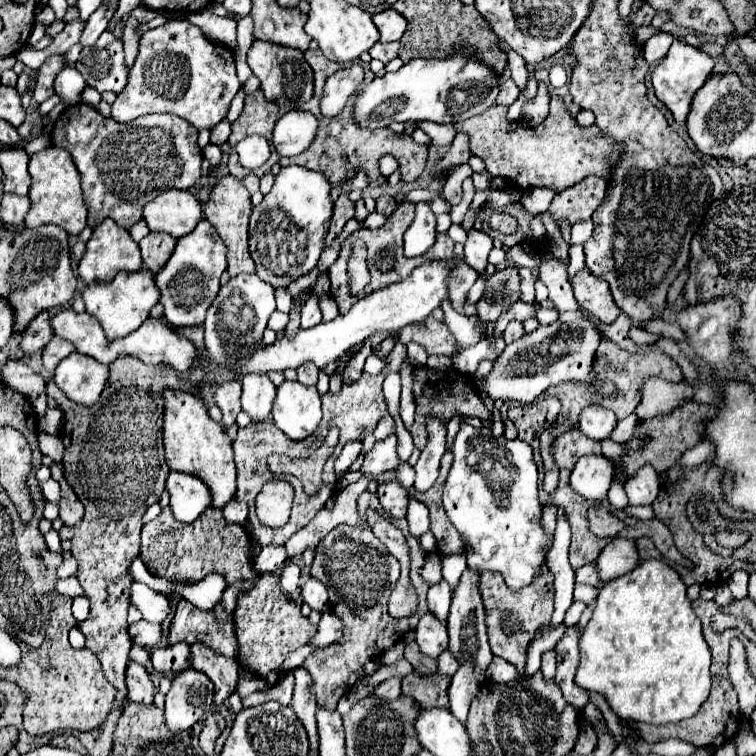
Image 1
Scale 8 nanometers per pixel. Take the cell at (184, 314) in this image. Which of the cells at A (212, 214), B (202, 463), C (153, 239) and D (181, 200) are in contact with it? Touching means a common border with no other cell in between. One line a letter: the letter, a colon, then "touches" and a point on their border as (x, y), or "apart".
A: touches (221, 237)
B: apart
C: touches (168, 257)
D: touches (191, 230)

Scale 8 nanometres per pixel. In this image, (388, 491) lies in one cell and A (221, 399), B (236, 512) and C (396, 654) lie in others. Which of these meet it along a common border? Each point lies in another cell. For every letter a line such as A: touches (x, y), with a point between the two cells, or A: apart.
A: apart
B: apart
C: apart

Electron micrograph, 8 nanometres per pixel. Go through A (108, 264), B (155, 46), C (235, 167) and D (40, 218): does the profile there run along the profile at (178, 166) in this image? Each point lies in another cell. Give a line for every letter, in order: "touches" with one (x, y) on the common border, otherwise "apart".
A: touches (114, 220)
B: touches (154, 113)
C: apart
D: touches (79, 177)

